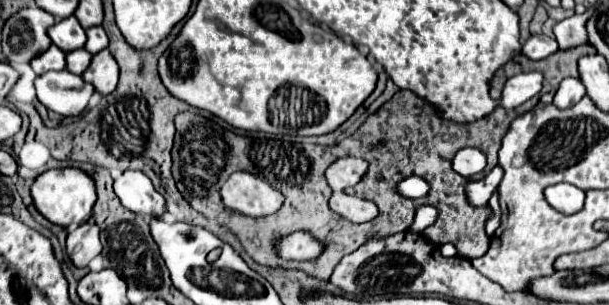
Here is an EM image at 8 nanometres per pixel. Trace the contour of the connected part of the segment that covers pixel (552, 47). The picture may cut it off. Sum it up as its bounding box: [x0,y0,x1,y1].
[525,35,559,59]

